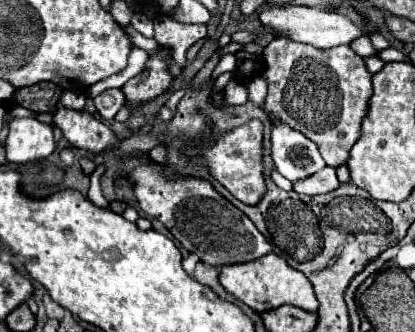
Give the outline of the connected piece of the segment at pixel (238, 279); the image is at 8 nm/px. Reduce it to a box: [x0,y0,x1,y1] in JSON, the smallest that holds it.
[220,254,318,312]

